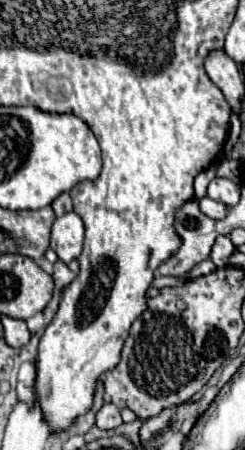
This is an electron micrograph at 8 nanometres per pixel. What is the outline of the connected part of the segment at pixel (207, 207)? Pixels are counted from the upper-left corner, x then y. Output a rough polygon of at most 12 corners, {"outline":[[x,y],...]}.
{"outline":[[209,198],[199,200],[205,216],[215,220],[225,218],[227,206]]}

